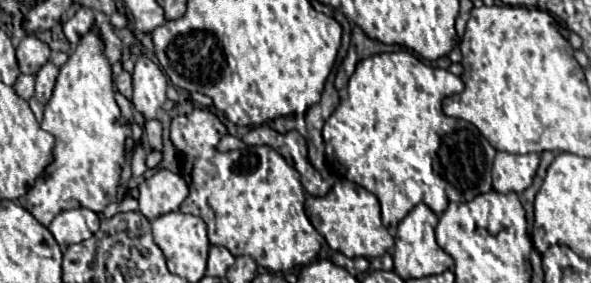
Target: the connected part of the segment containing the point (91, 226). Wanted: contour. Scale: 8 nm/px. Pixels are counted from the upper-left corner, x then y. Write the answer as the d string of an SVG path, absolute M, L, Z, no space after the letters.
M78 207L58 213L48 229L60 247L68 247L90 239L98 231L98 227L100 227L98 215L86 207Z

